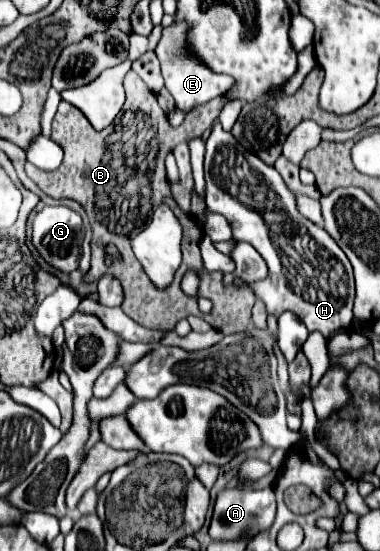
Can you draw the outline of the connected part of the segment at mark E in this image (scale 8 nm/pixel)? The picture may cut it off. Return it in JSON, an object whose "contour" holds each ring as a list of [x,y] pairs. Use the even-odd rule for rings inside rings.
{"contour":[[[174,23],[168,29],[162,31],[162,39],[156,47],[156,55],[160,59],[162,65],[162,75],[166,81],[166,89],[172,93],[174,101],[176,101],[176,109],[188,113],[198,105],[208,103],[210,99],[218,97],[218,95],[226,95],[226,91],[232,87],[232,79],[228,75],[218,75],[214,71],[210,71],[200,59],[196,59],[194,55],[190,55],[186,51],[186,23]]]}

